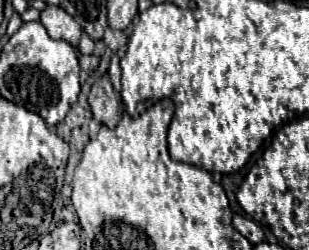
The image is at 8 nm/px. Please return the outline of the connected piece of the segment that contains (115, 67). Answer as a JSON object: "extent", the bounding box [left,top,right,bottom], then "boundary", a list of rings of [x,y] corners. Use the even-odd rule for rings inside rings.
{"extent":[108,54,121,92],"boundary":[[[114,54],[111,58],[108,74],[110,75],[110,80],[114,89],[120,92],[121,91],[120,58],[116,54]]]}

